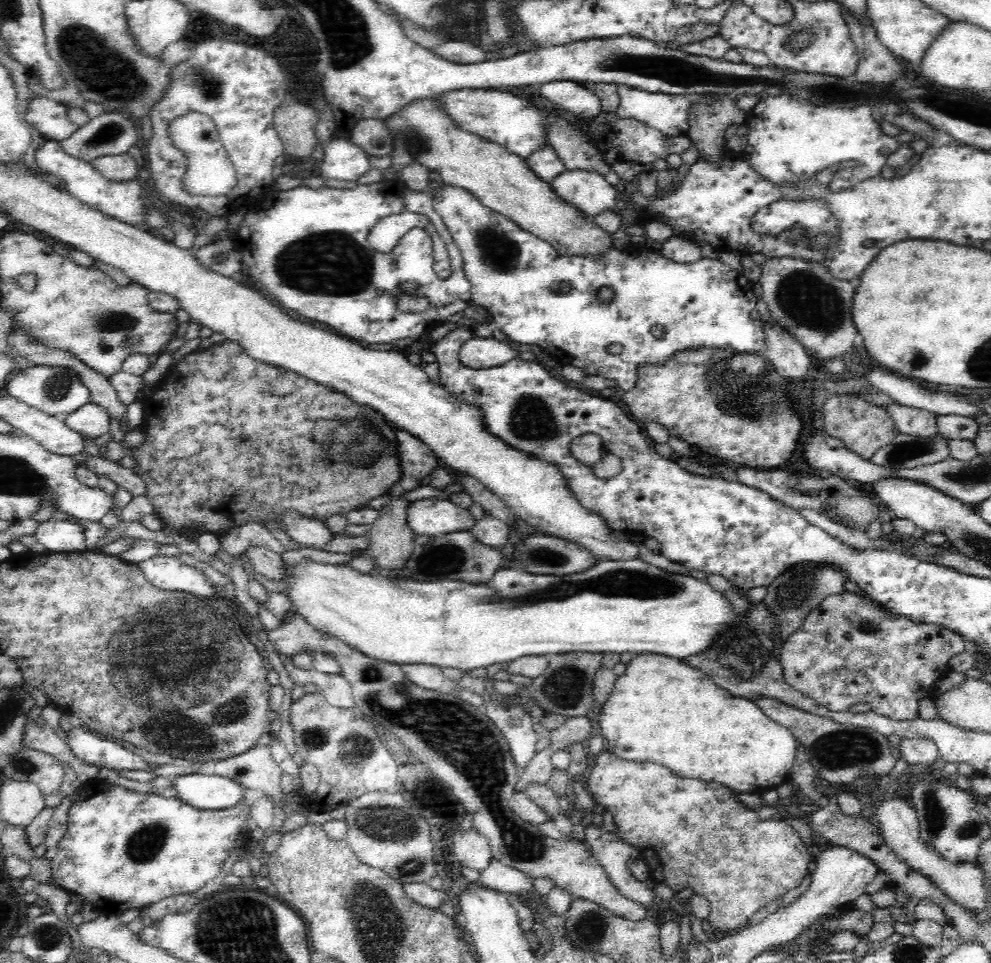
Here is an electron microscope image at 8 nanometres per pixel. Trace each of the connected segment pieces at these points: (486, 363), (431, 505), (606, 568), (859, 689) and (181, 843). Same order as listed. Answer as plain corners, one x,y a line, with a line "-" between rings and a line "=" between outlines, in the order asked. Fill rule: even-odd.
474,338
464,342
460,360
471,369
492,369
517,357
518,353
506,346
501,338
=
434,496
414,501
408,511
408,522
416,535
434,536
471,532
479,520
472,517
468,508
=
302,558
295,566
282,564
282,582
286,582
286,590
280,593
286,597
290,603
290,609
295,616
304,619
308,627
328,638
336,639
336,642
344,643
344,646
356,651
361,655
384,660
390,664
430,664
440,668
454,668
461,671
471,671
474,668
488,668
490,664
498,662
506,663
511,660
519,659
523,656
543,656
564,653
616,653
634,652
634,654
656,653
664,656
674,656
678,659
686,658
690,654
696,654
700,650
708,647
720,632
722,623
730,622
730,611
728,605
724,604
722,596
713,590
706,580
695,579
692,576
669,573
668,571
655,567
641,559
631,561
602,560
596,561
582,572
566,574
562,576
554,575
533,575
510,567
502,566
493,572
489,580
482,580
473,583
472,581
450,580
444,577
443,581
420,581
408,579
406,576
399,575
391,578
387,573
375,576
363,574
360,570
344,564
326,564
316,562
310,558
=
844,591
841,594
831,594
820,601
812,612
804,619
804,624
800,630
797,630
788,640
784,641
782,650
780,650
780,666
782,667
782,676
785,684
790,688
800,692
806,697
818,701
818,703
826,706
830,711
849,711
851,705
855,703
867,703
872,711
878,715
902,722
916,722
922,720
919,712
919,702
924,698
934,698
938,693
936,682
940,681
949,671
948,666
950,658
964,652
964,636
959,632
954,632
950,628
944,628
942,624
936,624
935,621
916,621
904,613
894,613
885,608
878,600
874,600
871,596
862,593
=
116,785
106,792
91,787
69,810
66,834
50,860
54,882
67,893
87,899
99,913
117,917
126,910
142,909
168,896
196,892
220,874
229,852
246,838
242,828
249,819
247,801
228,810
213,811
152,792
136,792

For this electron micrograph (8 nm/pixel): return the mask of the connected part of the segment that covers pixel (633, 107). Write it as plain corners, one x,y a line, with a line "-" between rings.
626,85
618,86
617,91
617,114
620,119
638,121
665,137
686,135
687,96
644,92

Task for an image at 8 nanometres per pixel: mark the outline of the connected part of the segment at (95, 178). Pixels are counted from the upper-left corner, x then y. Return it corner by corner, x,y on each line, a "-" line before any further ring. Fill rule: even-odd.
45,141
35,152
35,162
37,169
53,173
65,181
65,188
68,192
76,196
76,199
84,201
86,204
95,205
96,208
104,210
104,213
118,217
122,221
140,226
143,221
143,208
149,206
144,195
144,189
136,181
126,181
123,183
111,183
100,173
92,168
89,162
70,156
60,147
57,141

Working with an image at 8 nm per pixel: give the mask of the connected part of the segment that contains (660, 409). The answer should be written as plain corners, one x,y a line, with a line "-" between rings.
696,346
692,349
672,352
670,356
664,356
661,360
641,361
640,364
636,364
634,379
636,379
636,382
634,382
632,388
625,391
626,396
624,396
625,404
628,406
628,410
630,410
632,415
644,423
658,422
664,425
669,430
670,435
680,437
686,440
690,445
698,445
702,449
702,452
706,452
706,454
710,454
715,458
721,457
722,459
728,460
728,464
734,462
734,464
738,464
738,466
750,466
758,469
767,467
772,469
784,464
784,462
788,462
788,460
794,456
794,452
802,446
800,438
804,436
804,418
802,418
802,414
798,412
800,398
796,400
796,398
792,397
794,390
799,391
800,394
800,389
796,388
795,383
800,380
792,380
791,376
782,376
779,373
776,374
775,369
771,366
770,360
767,359
764,354
758,352
734,351
734,349
729,347

